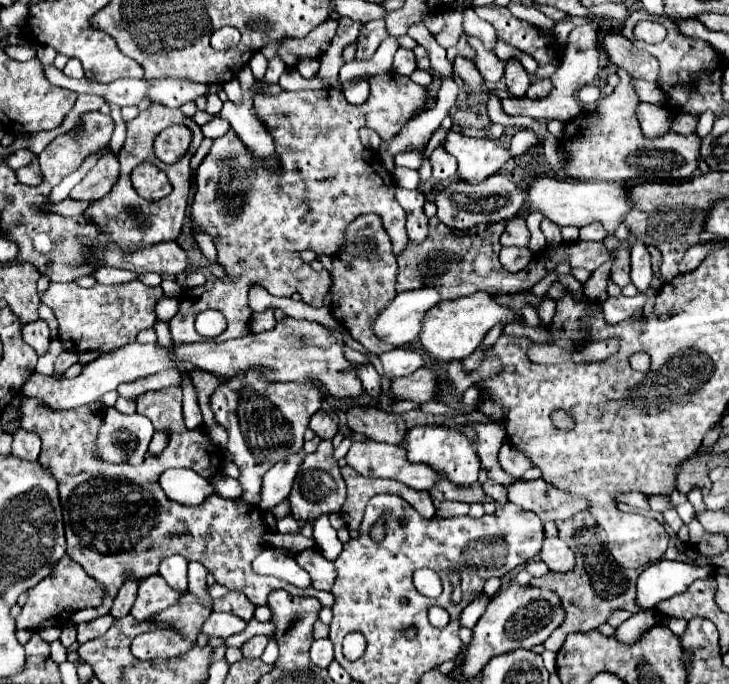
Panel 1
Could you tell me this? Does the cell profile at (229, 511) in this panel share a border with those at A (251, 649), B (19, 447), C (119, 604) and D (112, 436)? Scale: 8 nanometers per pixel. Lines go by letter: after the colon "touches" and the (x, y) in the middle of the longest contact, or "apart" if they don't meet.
A: apart
B: touches (37, 435)
C: touches (115, 596)
D: touches (112, 461)

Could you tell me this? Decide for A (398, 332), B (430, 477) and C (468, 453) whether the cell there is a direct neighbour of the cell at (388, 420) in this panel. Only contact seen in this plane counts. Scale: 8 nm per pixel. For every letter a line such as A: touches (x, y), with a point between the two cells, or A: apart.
A: apart
B: touches (384, 442)
C: touches (405, 436)

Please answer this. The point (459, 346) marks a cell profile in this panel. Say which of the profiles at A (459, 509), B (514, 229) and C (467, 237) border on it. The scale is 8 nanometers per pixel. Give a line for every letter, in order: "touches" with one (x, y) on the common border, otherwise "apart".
A: apart
B: apart
C: touches (470, 295)

